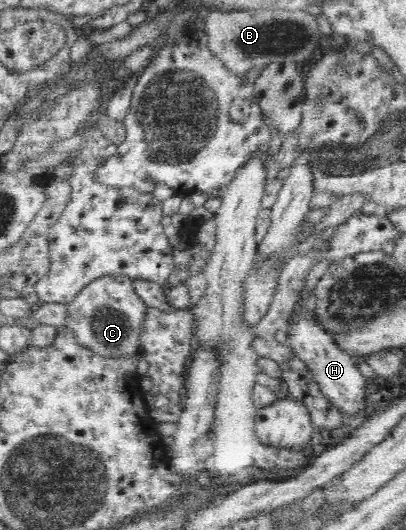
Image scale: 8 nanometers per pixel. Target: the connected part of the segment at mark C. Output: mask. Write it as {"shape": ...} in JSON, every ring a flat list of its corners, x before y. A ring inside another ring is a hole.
{"shape":[[106,275,85,286,67,306,67,318,62,326,74,333,80,346,104,358,139,358,143,322,148,306,136,294,134,280,125,275]]}

